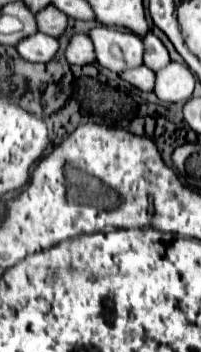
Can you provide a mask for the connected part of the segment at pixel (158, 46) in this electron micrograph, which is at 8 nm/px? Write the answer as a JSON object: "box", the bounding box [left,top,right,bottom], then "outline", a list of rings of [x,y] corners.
{"box":[144,33,170,71],"outline":[[[148,33],[148,37],[144,39],[144,65],[150,67],[152,71],[160,71],[170,63],[170,55],[168,49],[162,45],[162,41]]]}

